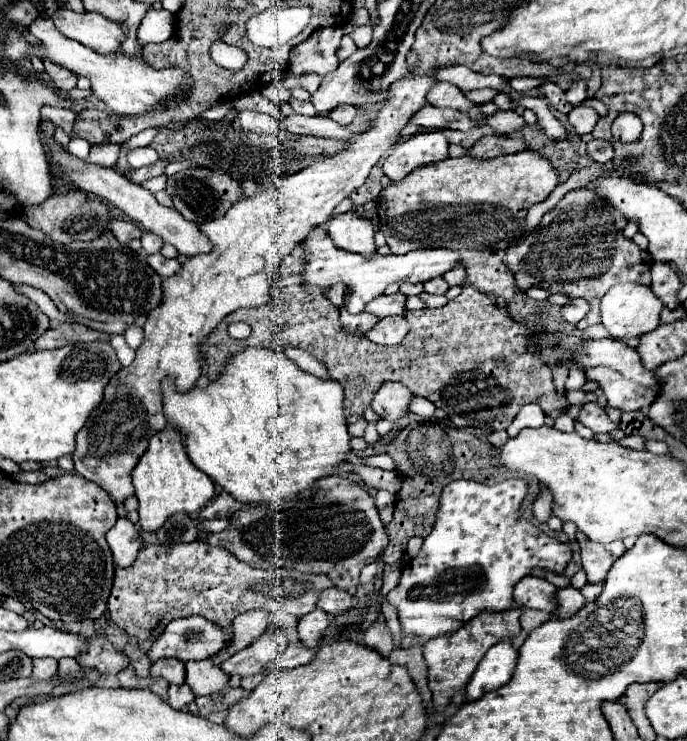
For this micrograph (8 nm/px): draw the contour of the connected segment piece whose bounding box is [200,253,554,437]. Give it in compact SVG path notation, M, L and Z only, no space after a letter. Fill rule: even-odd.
M292 253L284 259L284 263L280 267L280 275L276 279L276 285L272 287L272 295L270 295L268 303L264 303L260 307L250 307L250 309L238 309L238 311L226 315L224 317L224 337L206 337L204 339L204 343L200 345L200 351L206 361L206 375L210 375L214 379L222 371L222 365L228 355L232 355L244 347L250 347L250 345L268 347L268 349L300 347L324 363L328 379L334 379L344 387L344 415L346 415L348 431L354 437L362 437L364 427L366 427L366 421L356 419L356 415L362 417L362 411L366 405L370 405L372 395L376 393L376 387L380 387L380 383L384 383L384 381L402 383L414 395L430 399L438 409L442 409L446 413L472 413L472 411L480 411L480 409L488 409L488 407L506 405L510 401L530 403L530 401L536 401L542 395L554 391L550 369L546 369L546 363L528 351L528 335L532 331L520 327L506 313L504 307L494 305L494 301L488 295L480 293L478 289L474 289L470 285L462 285L462 293L456 299L448 301L444 307L438 307L438 309L424 307L418 311L408 311L408 323L410 323L408 337L402 339L402 343L398 343L398 345L386 347L386 345L376 345L370 339L356 339L354 335L344 335L344 331L340 329L340 319L338 319L340 311L322 295L324 289L308 287L306 291L302 291L300 289L302 279L296 279L296 275L300 275L300 257L298 257L298 253ZM234 321L244 321L252 327L252 333L248 339L232 339L228 335L226 329Z

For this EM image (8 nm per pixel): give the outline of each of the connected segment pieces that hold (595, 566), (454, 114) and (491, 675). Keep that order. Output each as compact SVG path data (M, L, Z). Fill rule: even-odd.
M578 531L578 543L580 543L580 553L582 553L582 567L590 583L604 583L614 561L622 557L622 553L626 551L622 541L602 545L602 543L590 541L586 535L580 535L580 531Z
M426 105L424 109L420 109L412 117L412 123L420 125L420 127L426 127L426 129L468 131L468 129L476 127L476 123L468 115L464 115L456 109L438 109L438 107L432 107L432 105Z
M502 639L492 649L486 651L484 659L480 661L478 669L474 671L470 683L468 683L468 695L466 699L478 699L480 695L494 691L494 687L500 687L510 681L518 661L518 649L514 649L510 639Z

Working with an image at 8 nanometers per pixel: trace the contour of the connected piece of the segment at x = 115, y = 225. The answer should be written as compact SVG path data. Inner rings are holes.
M112 219L112 223L108 225L110 231L120 239L120 243L130 243L132 239L139 239L142 235L142 229L130 221L122 221L122 219Z

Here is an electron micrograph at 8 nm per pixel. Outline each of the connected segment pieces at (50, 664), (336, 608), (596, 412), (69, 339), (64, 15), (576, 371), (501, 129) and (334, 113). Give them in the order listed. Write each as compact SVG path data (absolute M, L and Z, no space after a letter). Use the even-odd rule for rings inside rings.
M40 659L38 665L34 665L34 671L32 671L32 679L50 679L54 677L58 671L58 661L56 659Z
M326 589L320 599L318 599L318 607L322 611L326 611L330 617L336 617L344 611L348 611L354 605L354 597L342 589Z
M586 403L580 413L578 413L578 421L582 425L586 425L588 429L592 429L594 433L608 433L612 429L618 427L618 423L612 423L606 415L606 411L602 407L598 407L596 403Z
M80 323L76 325L58 325L54 329L48 329L44 335L40 335L40 339L34 341L32 349L28 349L28 353L32 351L44 351L44 349L60 349L64 345L70 343L80 343L80 341L96 341L96 339L104 339L108 341L110 337L106 333L98 333L94 329L88 329Z
M58 9L52 15L54 27L68 39L76 39L82 45L98 51L100 55L116 55L126 39L126 27L96 13L76 13L70 9Z
M572 365L569 368L569 374L567 381L565 383L565 388L567 391L570 390L580 390L585 384L586 376L584 369L578 367L578 365Z
M498 111L492 117L487 117L486 123L500 135L512 135L524 127L524 119L512 111Z
M338 105L336 109L332 109L332 111L328 113L328 117L330 117L332 121L340 123L340 125L348 125L348 123L352 123L352 119L356 117L356 107L352 107L352 105Z

